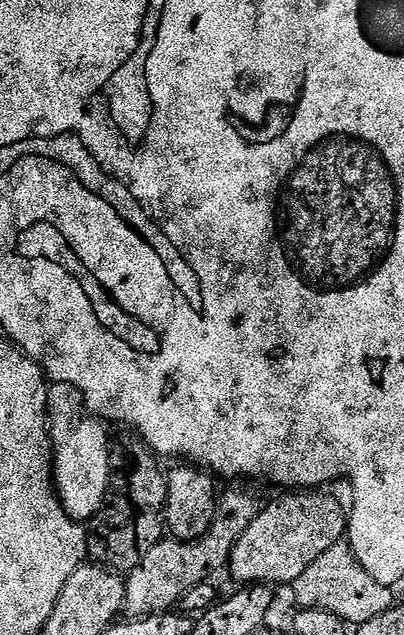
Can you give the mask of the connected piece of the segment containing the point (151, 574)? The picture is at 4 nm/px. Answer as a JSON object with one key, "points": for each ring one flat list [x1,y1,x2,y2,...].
{"points":[[220,496,215,507,215,522,204,537,196,541,164,539,156,543,149,555,145,555,145,559,141,559,141,563,137,563,137,567,126,574,126,612,132,618,140,619,174,610,189,590,204,584,214,569,222,565,224,568,230,562,237,539,245,535,245,527,253,523,256,512,257,505,251,501,230,501]]}

